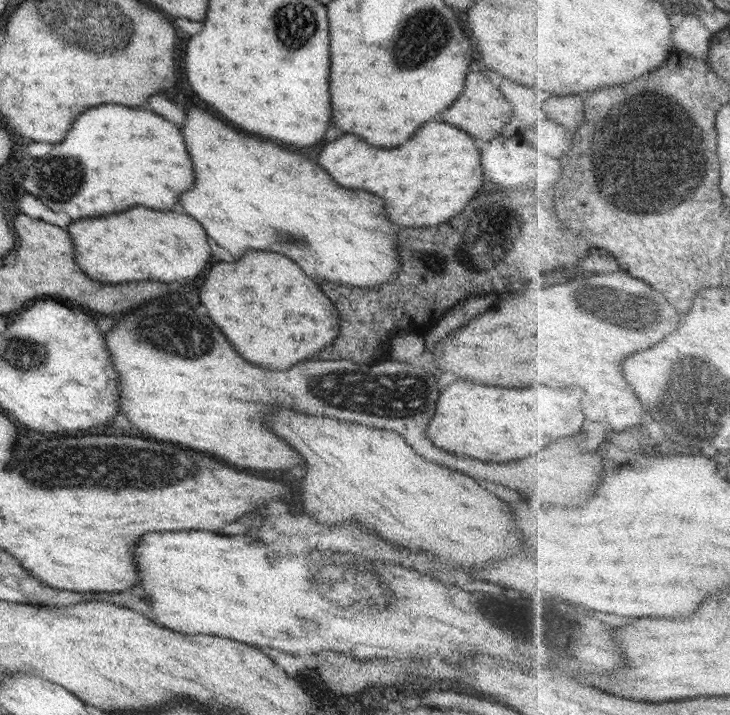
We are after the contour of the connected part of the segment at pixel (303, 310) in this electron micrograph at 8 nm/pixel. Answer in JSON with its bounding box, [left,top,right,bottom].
[198,250,338,370]

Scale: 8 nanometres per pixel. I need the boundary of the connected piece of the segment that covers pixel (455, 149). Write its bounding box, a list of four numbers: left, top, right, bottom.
[320,122,482,226]

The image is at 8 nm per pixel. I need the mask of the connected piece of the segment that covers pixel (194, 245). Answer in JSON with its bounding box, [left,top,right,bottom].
[68,206,210,284]

